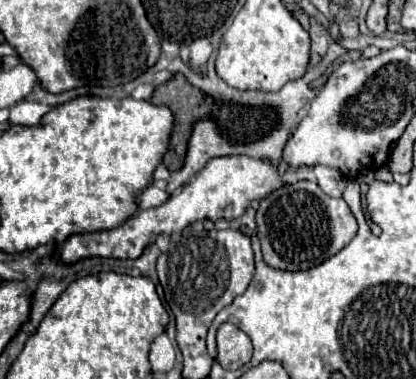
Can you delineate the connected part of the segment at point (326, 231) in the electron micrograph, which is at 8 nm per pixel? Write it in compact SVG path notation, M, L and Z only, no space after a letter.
M297 181L275 189L257 209L257 235L267 265L285 271L311 269L341 251L357 233L357 221L343 199L333 199L313 181Z

